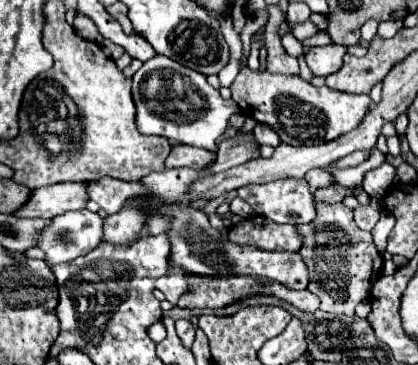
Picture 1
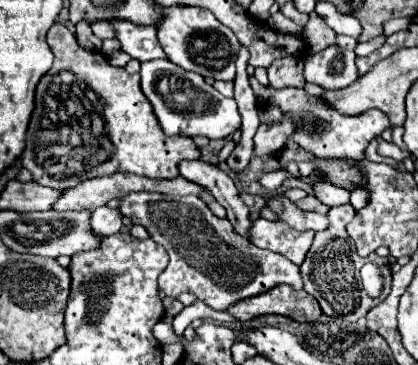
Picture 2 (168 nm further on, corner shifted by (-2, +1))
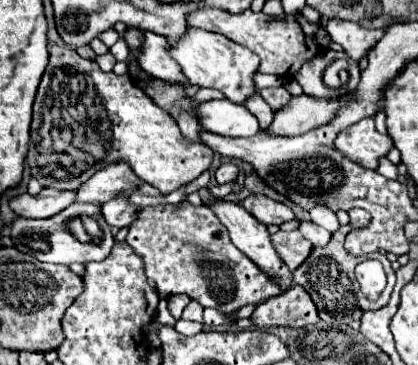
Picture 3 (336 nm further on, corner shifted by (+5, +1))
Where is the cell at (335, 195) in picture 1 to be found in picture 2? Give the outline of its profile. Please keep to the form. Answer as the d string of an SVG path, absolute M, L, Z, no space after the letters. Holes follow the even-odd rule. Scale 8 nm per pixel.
M308 195L308 197L300 199L298 201L298 207L300 209L308 209L308 211L320 211L320 213L326 213L328 211L328 207L324 207L324 203L320 203L314 195Z

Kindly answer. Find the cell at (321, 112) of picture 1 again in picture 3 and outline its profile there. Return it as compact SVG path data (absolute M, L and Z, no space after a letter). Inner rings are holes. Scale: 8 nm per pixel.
M361 119L347 131L339 133L335 147L351 161L359 163L365 169L377 169L379 159L389 153L393 141L389 135L381 135L375 129L373 119Z

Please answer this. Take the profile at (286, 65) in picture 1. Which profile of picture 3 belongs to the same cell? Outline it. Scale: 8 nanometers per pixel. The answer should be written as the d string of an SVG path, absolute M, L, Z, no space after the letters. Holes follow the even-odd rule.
M285 87L261 89L259 93L261 93L261 97L271 105L271 109L273 109L273 111L279 111L279 109L281 109L283 105L287 105L287 103L289 103L289 99L291 99L291 95L287 93L287 89L285 89Z

